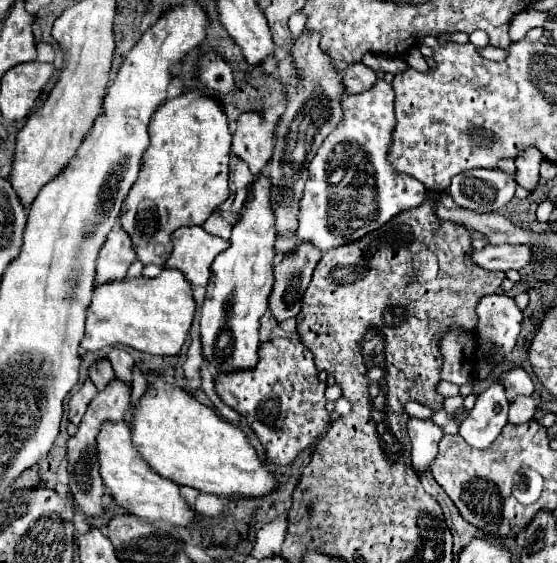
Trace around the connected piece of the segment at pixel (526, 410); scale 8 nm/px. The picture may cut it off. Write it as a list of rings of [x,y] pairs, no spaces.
[[[517,396],[517,400],[509,406],[509,422],[523,424],[533,420],[535,414],[535,400],[531,396]]]

